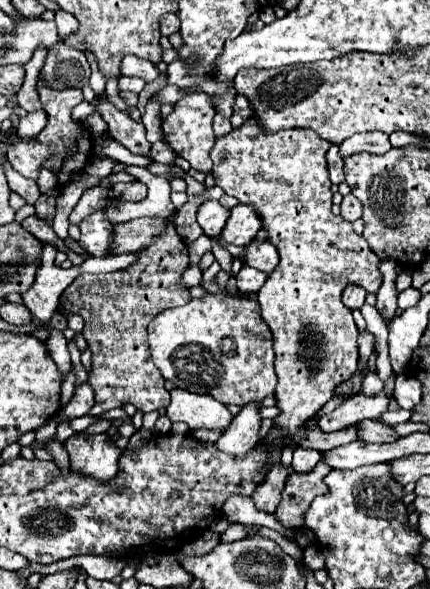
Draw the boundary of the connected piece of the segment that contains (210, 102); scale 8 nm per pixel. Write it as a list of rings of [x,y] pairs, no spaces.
[[[195,93],[185,97],[183,101],[177,101],[177,105],[173,105],[173,113],[163,119],[163,133],[165,133],[165,141],[177,151],[177,155],[181,155],[183,159],[187,159],[191,163],[193,169],[211,171],[211,149],[215,145],[215,135],[211,129],[211,121],[215,117],[215,97],[209,97],[205,93]]]

